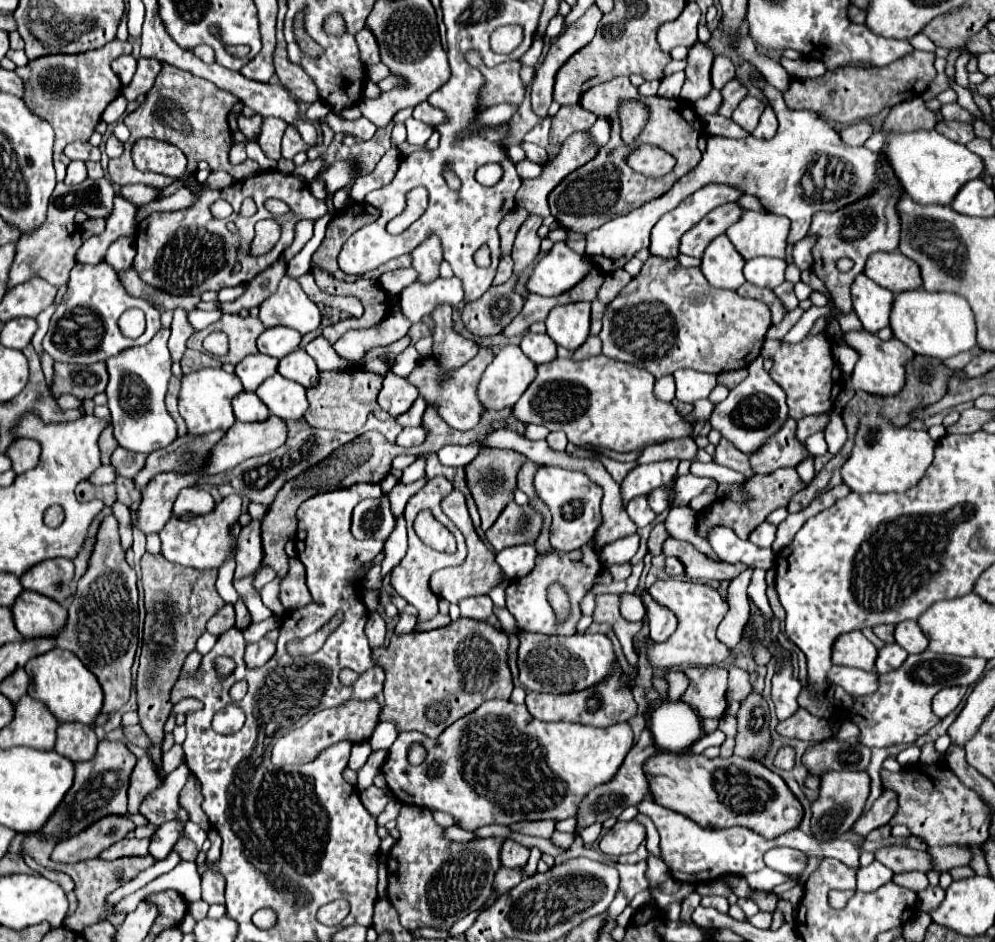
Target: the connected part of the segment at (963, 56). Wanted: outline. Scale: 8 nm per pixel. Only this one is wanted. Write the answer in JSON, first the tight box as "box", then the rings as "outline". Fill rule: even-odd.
{"box":[955,51,972,89],"outline":[[[964,51],[959,55],[955,62],[955,81],[960,86],[969,89],[969,72],[966,69],[966,66],[971,59],[972,54],[968,51]]]}

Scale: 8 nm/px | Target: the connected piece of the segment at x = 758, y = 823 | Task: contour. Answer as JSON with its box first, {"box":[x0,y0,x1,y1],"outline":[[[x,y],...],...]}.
{"box":[645,752,803,838],"outline":[[[659,752],[651,758],[651,762],[645,764],[645,772],[649,778],[651,794],[657,804],[673,808],[675,812],[685,814],[687,818],[695,820],[701,828],[729,828],[729,826],[743,826],[749,828],[765,838],[777,838],[785,832],[791,832],[799,828],[803,820],[803,806],[797,800],[797,796],[789,790],[785,780],[771,772],[765,764],[759,760],[745,760],[739,756],[731,758],[715,758],[707,760],[703,754],[693,754],[693,752]]]}

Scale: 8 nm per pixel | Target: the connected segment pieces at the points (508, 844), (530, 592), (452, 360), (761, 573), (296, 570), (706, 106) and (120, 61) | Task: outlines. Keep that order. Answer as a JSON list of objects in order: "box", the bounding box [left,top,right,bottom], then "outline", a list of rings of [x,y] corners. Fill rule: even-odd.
[{"box":[501,840,529,866],"outline":[[[505,840],[503,848],[501,848],[501,864],[503,866],[525,866],[529,858],[529,848],[513,842],[513,840]]]},{"box":[507,542,603,636],"outline":[[[589,542],[585,548],[579,548],[575,552],[557,552],[553,550],[549,556],[537,556],[537,564],[533,568],[531,574],[527,574],[525,578],[513,580],[507,590],[507,610],[515,616],[517,626],[523,632],[541,632],[541,634],[561,634],[561,636],[571,636],[575,634],[575,624],[581,616],[579,610],[579,600],[589,592],[589,588],[595,584],[595,576],[603,570],[601,562],[599,562],[599,552],[593,548],[593,542]],[[551,584],[563,584],[567,596],[569,596],[569,604],[571,604],[571,612],[569,618],[565,622],[559,622],[549,600],[547,600],[547,588]]]},{"box":[433,306,479,368],"outline":[[[439,306],[433,312],[433,320],[435,320],[433,354],[439,356],[445,368],[457,368],[477,354],[479,350],[477,342],[455,332],[455,328],[451,326],[451,306]]]},{"box":[749,569,771,620],"outline":[[[754,569],[751,576],[751,584],[749,584],[749,598],[753,600],[753,604],[761,610],[761,614],[769,620],[771,618],[771,606],[767,602],[767,596],[765,596],[765,575],[766,571],[761,569]]]},{"box":[281,558,309,610],"outline":[[[299,558],[289,560],[289,576],[281,582],[281,602],[285,610],[297,610],[309,604],[309,588],[305,584],[305,566]]]},{"box":[693,90,723,118],"outline":[[[713,90],[709,96],[697,100],[697,102],[693,104],[693,108],[695,108],[695,112],[703,118],[703,116],[707,116],[707,114],[717,114],[719,108],[721,108],[721,104],[723,104],[721,90]]]},{"box":[111,54,137,86],"outline":[[[131,54],[122,55],[112,62],[111,67],[121,80],[122,85],[126,86],[136,72],[137,60]]]}]

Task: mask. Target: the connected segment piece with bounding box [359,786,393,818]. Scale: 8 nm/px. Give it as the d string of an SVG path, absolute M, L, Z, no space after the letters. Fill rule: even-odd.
M369 786L369 788L363 790L359 796L361 796L361 802L363 802L363 806L367 808L367 812L369 812L371 816L375 816L375 818L383 812L385 804L393 798L393 794L391 794L389 790L383 790L383 788L377 788L377 786Z

